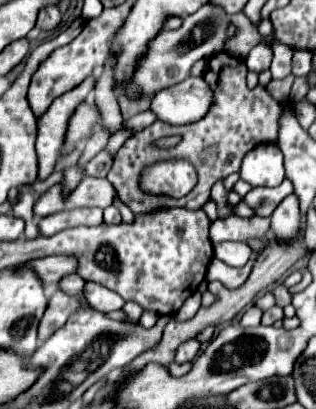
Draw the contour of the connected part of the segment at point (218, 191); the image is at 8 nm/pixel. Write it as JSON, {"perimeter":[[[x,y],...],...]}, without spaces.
{"perimeter":[[[219,180],[211,188],[210,198],[217,204],[219,219],[224,219],[232,214],[228,208],[228,198],[226,190],[224,188],[223,180]]]}

